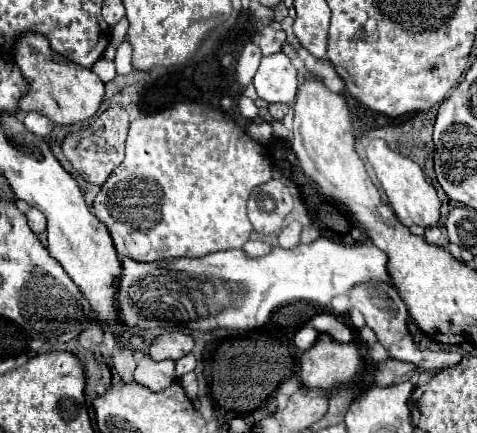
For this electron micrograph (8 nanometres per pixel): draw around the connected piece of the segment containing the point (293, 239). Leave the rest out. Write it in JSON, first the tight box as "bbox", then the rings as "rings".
{"bbox":[279,221,303,249],"rings":[[[291,221],[289,225],[285,225],[283,231],[279,233],[279,245],[281,245],[283,249],[291,249],[291,247],[295,247],[295,245],[299,243],[301,229],[303,229],[303,225],[301,225],[299,221]]]}

